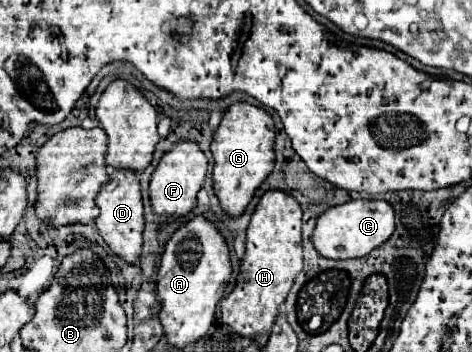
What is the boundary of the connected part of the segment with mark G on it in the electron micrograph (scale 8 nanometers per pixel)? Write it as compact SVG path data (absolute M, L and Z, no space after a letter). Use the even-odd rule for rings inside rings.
M237 102L225 112L217 132L213 134L211 154L215 160L213 192L219 198L221 210L227 216L231 218L241 216L249 206L251 198L255 196L257 188L273 172L273 164L275 164L273 142L275 142L275 124L273 118L263 108Z

